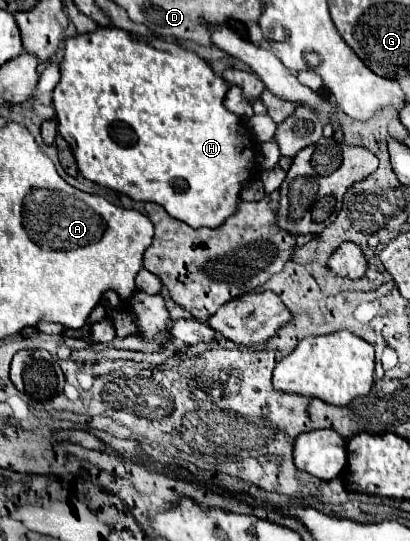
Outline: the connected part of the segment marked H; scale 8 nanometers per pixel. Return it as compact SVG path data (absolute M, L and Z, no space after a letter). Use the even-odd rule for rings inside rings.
M98 27L92 33L84 33L84 35L66 39L60 73L62 73L60 83L56 85L56 89L52 93L54 109L56 109L56 117L58 117L58 131L70 143L74 157L78 161L78 169L88 181L98 183L108 189L114 189L118 193L124 193L134 201L158 203L170 213L170 217L190 225L192 229L200 229L200 227L216 229L218 225L222 225L228 217L232 217L238 211L238 205L242 201L240 193L246 187L246 183L254 177L254 167L256 167L256 175L260 173L260 167L256 161L258 159L258 151L256 151L258 141L254 143L252 131L248 129L244 119L238 119L238 115L234 115L234 113L230 113L230 109L226 109L224 97L226 97L230 85L222 77L218 77L212 71L212 67L204 59L200 59L194 51L184 49L178 43L168 43L158 37L140 37L140 35L128 33L118 27Z

